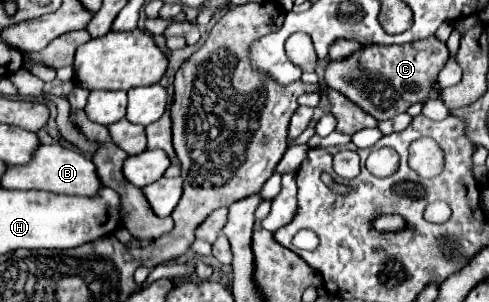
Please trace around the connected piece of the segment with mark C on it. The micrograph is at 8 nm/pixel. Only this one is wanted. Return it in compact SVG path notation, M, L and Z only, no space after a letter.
M436 36L402 46L372 44L372 46L362 46L360 50L352 52L348 58L330 60L324 70L324 80L328 88L342 92L364 112L368 112L370 116L382 122L396 114L406 112L416 102L426 102L432 94L432 88L428 88L428 80L438 78L448 58L450 58L450 50L446 42L438 40Z

